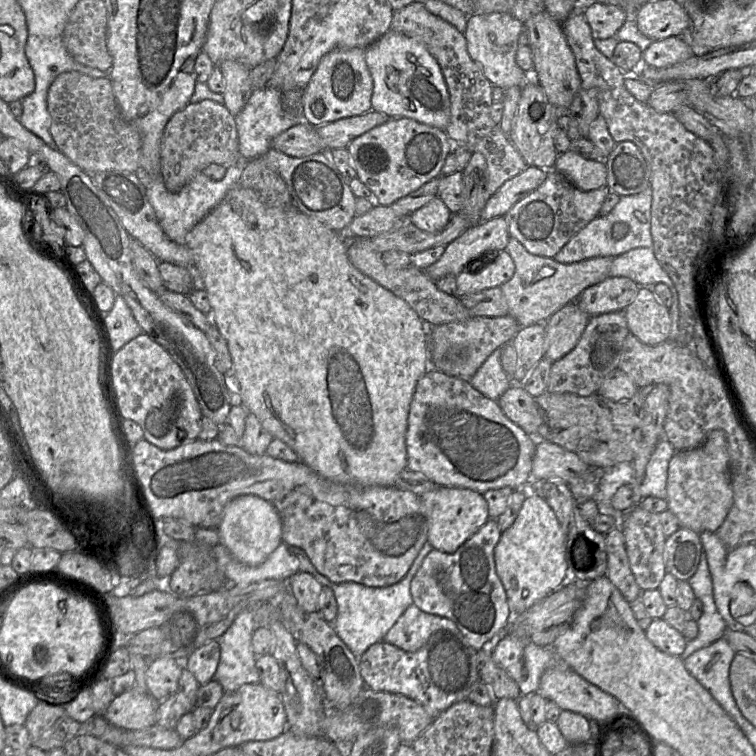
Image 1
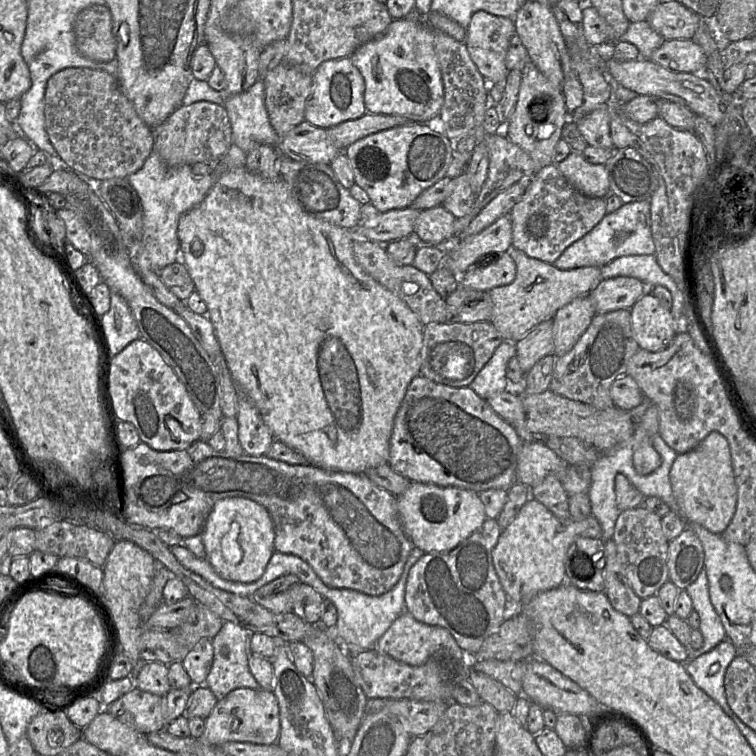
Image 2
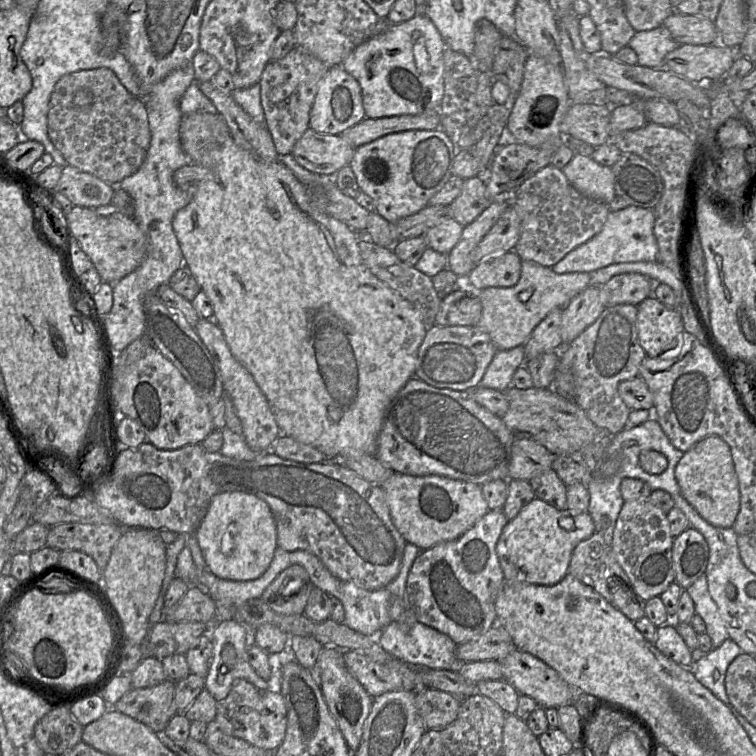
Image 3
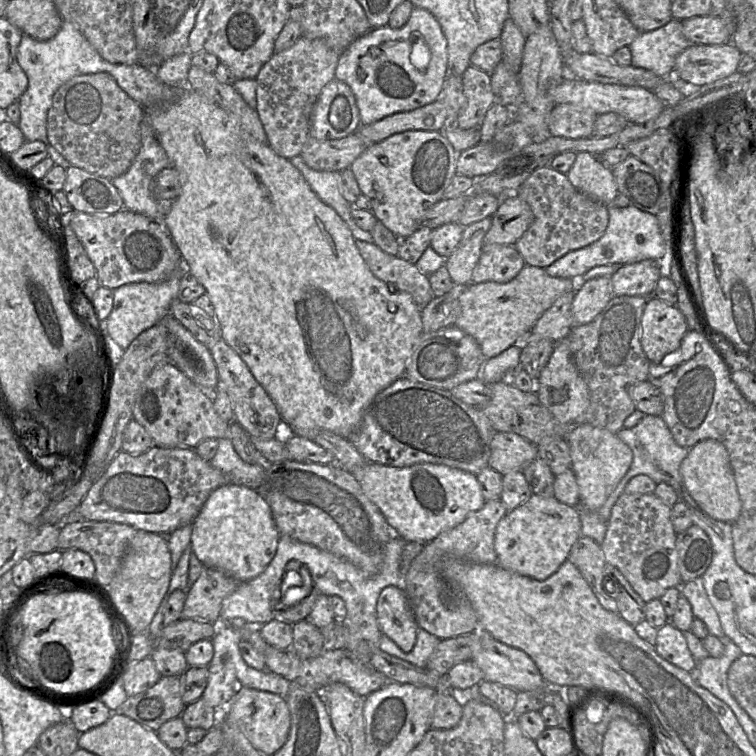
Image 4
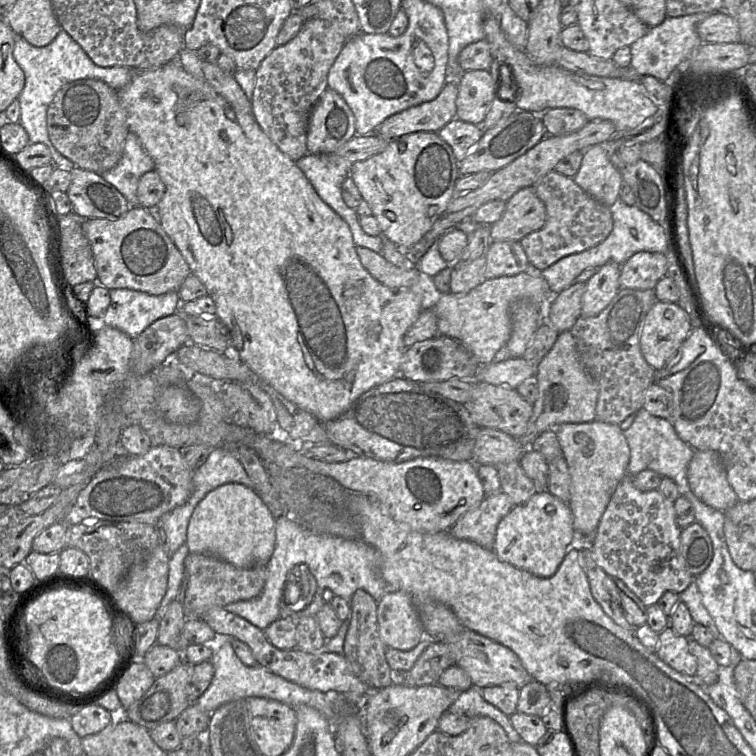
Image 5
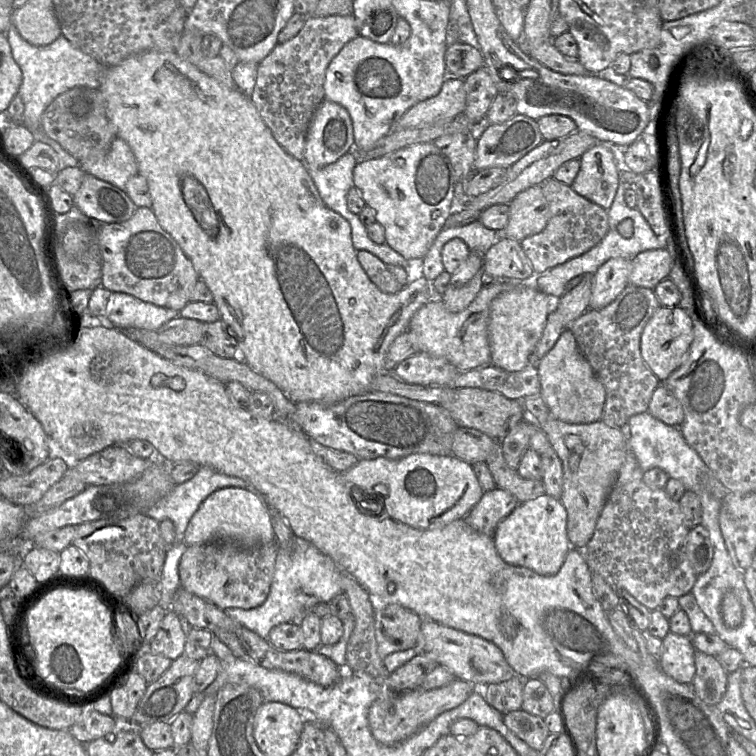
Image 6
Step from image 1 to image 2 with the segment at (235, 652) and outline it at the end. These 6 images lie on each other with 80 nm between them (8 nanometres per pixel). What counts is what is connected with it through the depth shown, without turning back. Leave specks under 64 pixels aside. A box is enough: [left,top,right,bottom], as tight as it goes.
[205,620,261,701]

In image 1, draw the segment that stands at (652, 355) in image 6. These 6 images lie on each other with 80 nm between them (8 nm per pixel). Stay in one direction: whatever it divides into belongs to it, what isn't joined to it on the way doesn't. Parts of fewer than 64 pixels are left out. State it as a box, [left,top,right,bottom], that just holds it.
[624,286,671,345]

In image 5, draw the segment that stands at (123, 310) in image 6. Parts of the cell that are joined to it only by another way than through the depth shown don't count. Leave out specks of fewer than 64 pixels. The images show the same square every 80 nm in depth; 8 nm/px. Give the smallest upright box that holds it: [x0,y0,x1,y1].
[101,288,181,338]

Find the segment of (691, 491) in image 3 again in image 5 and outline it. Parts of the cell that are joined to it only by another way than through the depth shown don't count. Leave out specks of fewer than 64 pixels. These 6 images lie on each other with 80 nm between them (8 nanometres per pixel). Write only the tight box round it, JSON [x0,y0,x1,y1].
[687,451,739,512]

